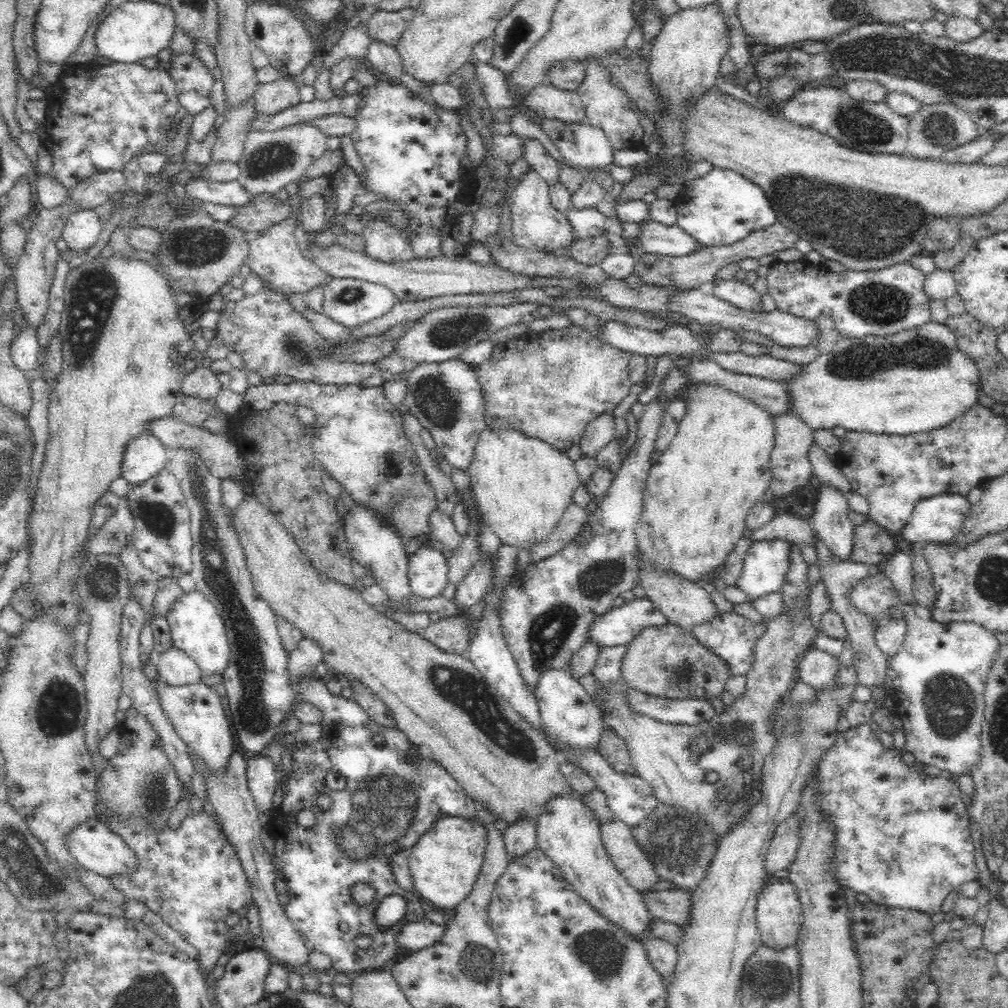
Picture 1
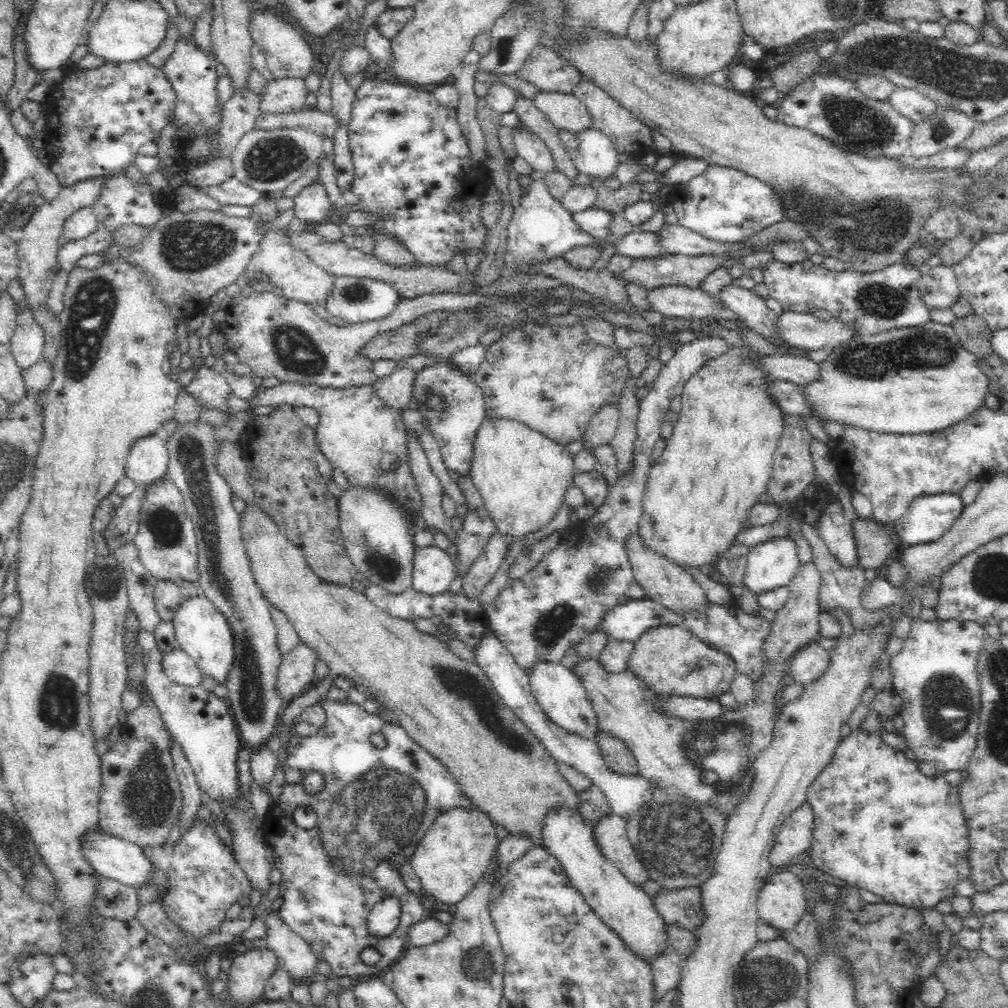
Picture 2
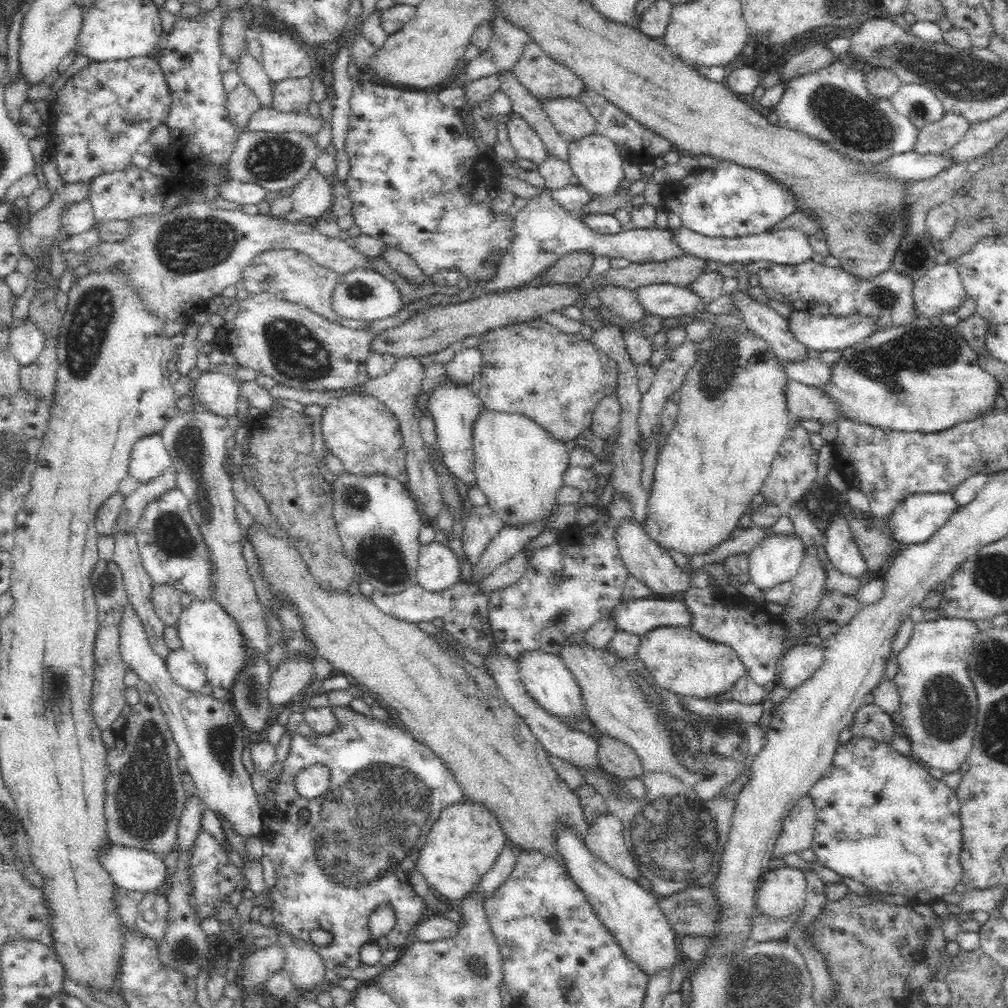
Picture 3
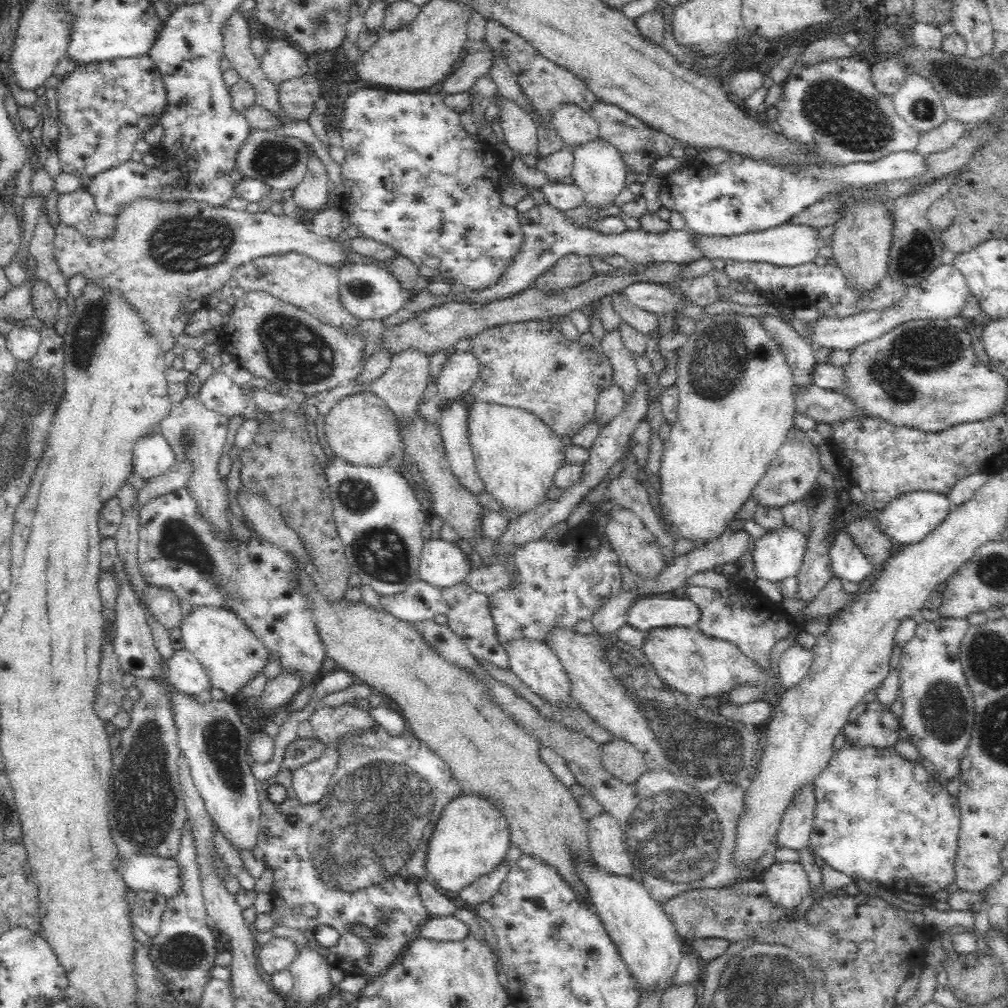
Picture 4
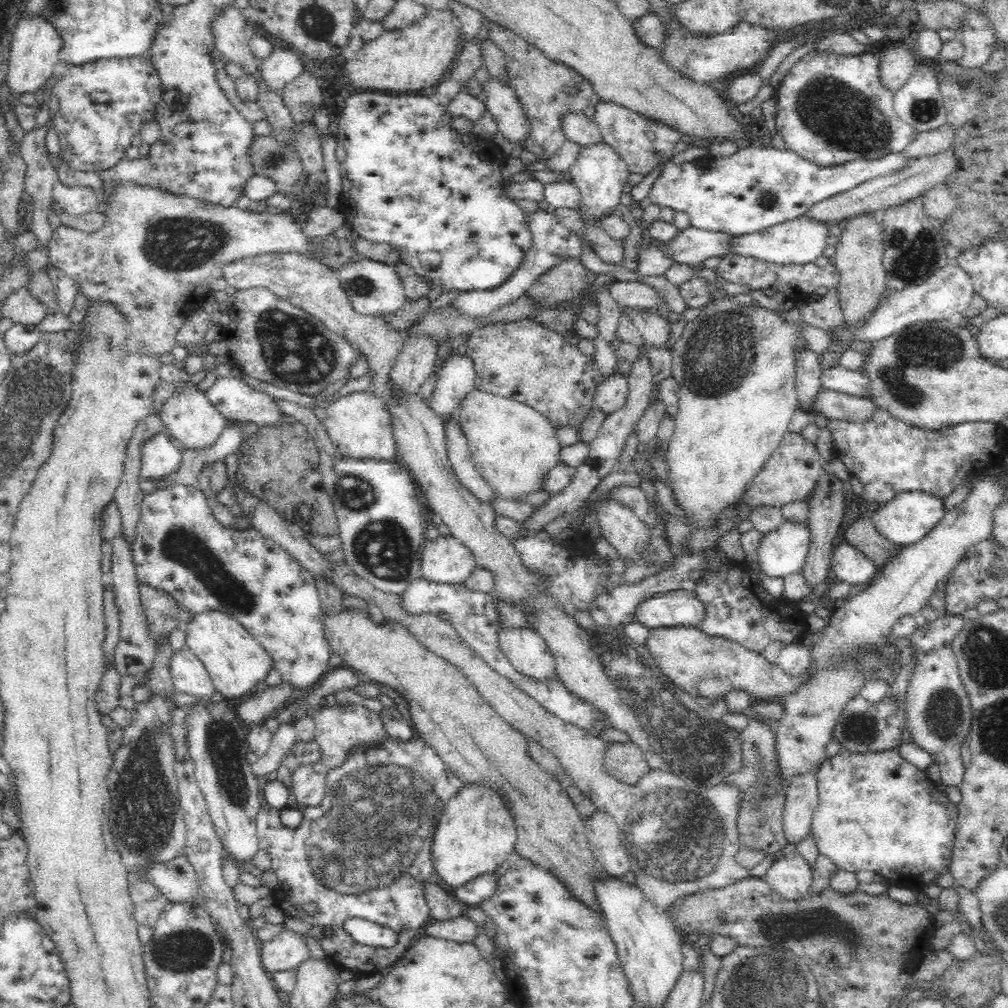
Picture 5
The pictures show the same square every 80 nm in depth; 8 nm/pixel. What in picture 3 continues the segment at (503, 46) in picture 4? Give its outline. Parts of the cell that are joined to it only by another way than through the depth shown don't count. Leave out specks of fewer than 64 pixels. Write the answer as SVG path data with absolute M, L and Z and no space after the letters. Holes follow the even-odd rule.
M534 41L524 47L522 56L512 71L516 80L539 100L554 96L578 99L584 88L583 80L571 68L554 60Z

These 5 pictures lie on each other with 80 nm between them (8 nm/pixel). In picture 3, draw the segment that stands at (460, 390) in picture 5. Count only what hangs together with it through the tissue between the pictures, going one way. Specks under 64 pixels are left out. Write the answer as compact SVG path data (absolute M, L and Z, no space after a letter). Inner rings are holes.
M478 346L474 348L457 348L453 360L444 365L446 378L456 385L470 385L476 374L480 373L482 353Z

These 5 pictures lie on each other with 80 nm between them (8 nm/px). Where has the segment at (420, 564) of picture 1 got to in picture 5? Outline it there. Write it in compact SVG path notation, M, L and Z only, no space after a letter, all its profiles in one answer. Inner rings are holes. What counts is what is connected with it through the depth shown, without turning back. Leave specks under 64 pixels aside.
M454 537L425 538L420 550L422 577L438 584L460 584L472 574L476 559Z

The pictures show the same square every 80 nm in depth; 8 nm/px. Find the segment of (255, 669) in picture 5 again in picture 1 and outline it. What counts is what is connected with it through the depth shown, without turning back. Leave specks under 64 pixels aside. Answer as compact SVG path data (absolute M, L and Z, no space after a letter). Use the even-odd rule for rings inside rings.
M199 591L183 593L165 614L173 646L182 649L199 666L203 676L222 674L231 653L224 621L216 607Z

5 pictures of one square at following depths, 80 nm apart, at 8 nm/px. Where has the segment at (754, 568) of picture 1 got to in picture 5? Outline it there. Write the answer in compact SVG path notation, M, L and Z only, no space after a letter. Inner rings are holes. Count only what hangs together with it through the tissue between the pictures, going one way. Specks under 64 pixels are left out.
M782 521L782 524L763 534L757 549L760 569L770 578L784 578L801 570L810 548L809 525Z

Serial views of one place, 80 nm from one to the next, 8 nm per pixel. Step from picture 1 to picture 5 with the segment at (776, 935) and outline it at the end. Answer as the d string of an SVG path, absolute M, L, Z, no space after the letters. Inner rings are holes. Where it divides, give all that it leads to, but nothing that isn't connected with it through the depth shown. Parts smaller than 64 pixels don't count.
M798 853L788 858L778 858L764 879L772 891L786 900L798 900L808 893L813 870Z

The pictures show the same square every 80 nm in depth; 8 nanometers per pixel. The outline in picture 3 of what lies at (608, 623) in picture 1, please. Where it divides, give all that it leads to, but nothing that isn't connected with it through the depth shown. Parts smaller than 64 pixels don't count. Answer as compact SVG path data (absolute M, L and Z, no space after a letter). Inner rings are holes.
M649 596L621 602L612 608L609 616L616 623L616 632L643 635L660 626L688 627L690 613L684 601L666 601Z

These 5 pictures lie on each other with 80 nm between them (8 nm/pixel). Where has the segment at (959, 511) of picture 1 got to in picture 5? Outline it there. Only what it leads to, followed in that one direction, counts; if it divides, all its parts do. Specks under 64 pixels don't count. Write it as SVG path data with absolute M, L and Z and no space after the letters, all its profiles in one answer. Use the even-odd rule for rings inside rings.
M919 488L915 491L898 493L892 500L882 504L882 508L872 514L872 522L884 538L903 547L922 540L926 533L942 520L946 512L944 508L942 497L922 492Z

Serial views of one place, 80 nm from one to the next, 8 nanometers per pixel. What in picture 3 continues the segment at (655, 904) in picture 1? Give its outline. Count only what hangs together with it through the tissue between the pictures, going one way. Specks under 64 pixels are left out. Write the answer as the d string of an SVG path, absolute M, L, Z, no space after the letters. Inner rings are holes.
M688 887L670 896L656 897L656 901L670 927L678 935L711 937L711 933L714 933L718 920L718 901L714 899L710 887Z

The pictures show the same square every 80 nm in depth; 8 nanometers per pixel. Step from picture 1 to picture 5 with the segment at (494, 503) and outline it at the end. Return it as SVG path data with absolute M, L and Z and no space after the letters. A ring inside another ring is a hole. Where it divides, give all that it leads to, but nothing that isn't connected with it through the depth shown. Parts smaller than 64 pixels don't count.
M474 389L459 406L459 423L467 438L474 465L478 474L492 487L498 497L520 502L543 488L543 480L547 472L554 465L562 463L560 454L562 446L556 436L556 429L550 425L545 416L536 412L532 407L518 403L516 400L507 399L494 394L485 394Z

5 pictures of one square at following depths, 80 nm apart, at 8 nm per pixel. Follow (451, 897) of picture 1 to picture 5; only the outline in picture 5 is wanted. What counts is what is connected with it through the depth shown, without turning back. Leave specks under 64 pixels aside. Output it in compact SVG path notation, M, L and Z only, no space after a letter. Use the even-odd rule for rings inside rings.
M463 785L460 792L448 800L431 846L434 871L446 886L454 890L478 876L494 873L515 851L515 821L505 802L499 792L484 785Z

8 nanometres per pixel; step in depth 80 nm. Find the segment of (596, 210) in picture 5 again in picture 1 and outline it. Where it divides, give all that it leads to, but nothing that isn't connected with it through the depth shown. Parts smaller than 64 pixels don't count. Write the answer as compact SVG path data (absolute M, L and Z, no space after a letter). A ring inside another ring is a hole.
M544 117L540 127L570 165L580 168L602 168L613 163L614 148L604 131L594 128L586 121L564 123Z

